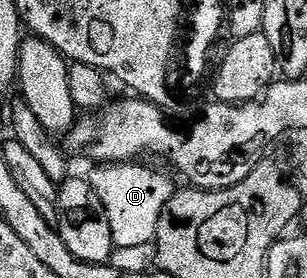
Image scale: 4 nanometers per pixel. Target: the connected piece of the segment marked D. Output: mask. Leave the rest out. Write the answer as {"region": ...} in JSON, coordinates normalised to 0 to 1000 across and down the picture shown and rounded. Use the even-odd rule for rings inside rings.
{"region":[[[443,583],[319,590],[283,622],[287,658],[332,719],[345,777],[355,781],[368,881],[433,888],[498,874],[511,835],[515,781],[528,748],[557,719],[573,687],[573,662],[521,619]]]}

